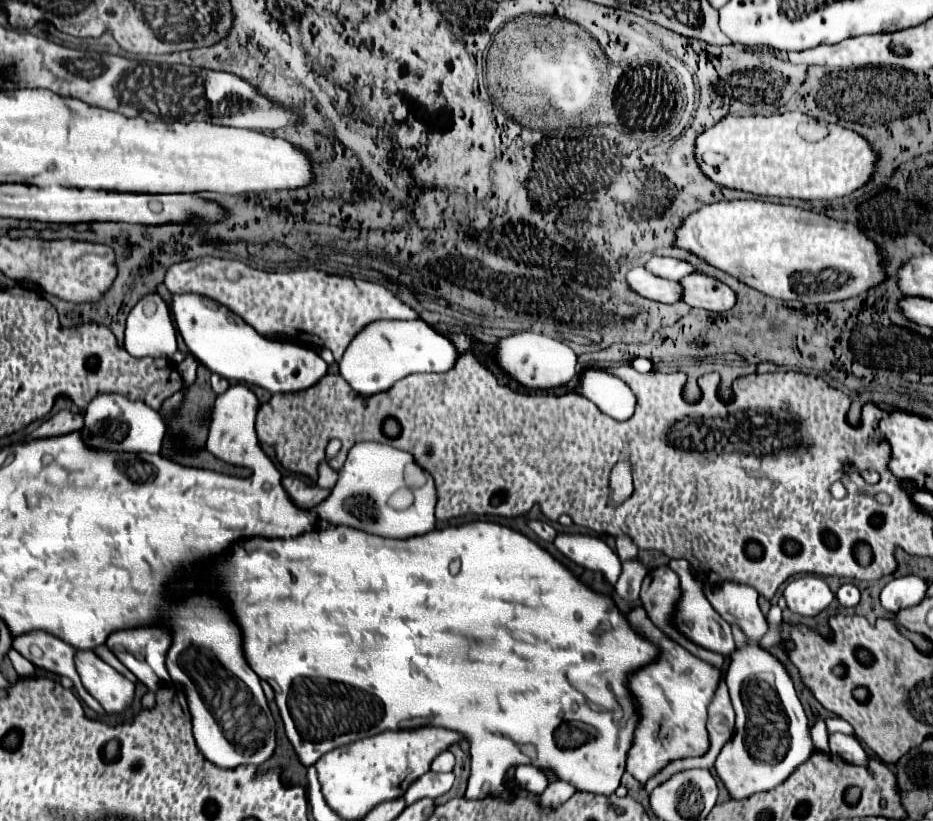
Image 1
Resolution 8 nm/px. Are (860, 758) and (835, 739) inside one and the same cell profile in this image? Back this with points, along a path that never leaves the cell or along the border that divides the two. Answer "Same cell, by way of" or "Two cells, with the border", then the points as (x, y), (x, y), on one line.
Same cell, by way of (857, 755)

